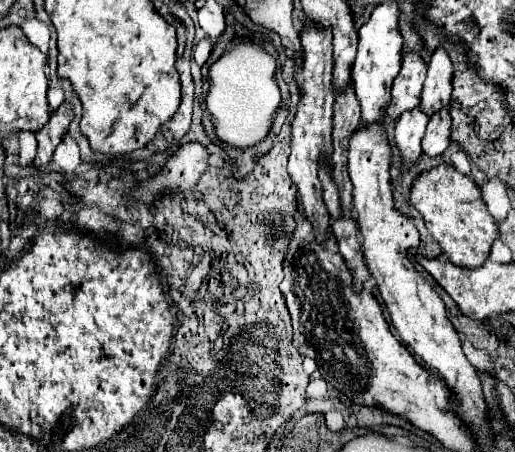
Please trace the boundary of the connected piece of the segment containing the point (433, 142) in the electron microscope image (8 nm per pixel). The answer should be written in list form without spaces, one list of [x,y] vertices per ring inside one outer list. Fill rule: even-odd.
[[[450,106],[438,110],[434,116],[430,116],[428,128],[426,128],[426,136],[422,140],[422,152],[428,156],[436,156],[442,154],[448,144],[450,144]]]

